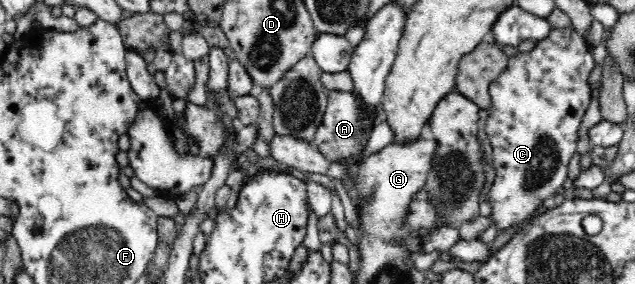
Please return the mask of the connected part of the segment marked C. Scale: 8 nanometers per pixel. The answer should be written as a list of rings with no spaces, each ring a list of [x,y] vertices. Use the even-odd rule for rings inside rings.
[[[571,27],[562,29],[553,29],[550,35],[545,40],[536,42],[536,46],[524,54],[518,53],[516,56],[508,57],[508,64],[506,64],[506,70],[499,74],[488,87],[488,92],[491,98],[491,105],[489,110],[489,116],[486,118],[485,131],[488,133],[492,147],[492,162],[490,166],[494,167],[496,171],[495,181],[492,185],[490,195],[490,201],[486,212],[490,219],[494,220],[494,223],[499,226],[499,230],[508,228],[516,222],[524,220],[534,209],[539,206],[550,202],[550,195],[558,190],[562,186],[563,182],[566,182],[568,174],[568,162],[572,158],[572,154],[576,151],[576,145],[580,138],[578,131],[580,130],[580,123],[588,110],[588,106],[592,104],[592,84],[590,83],[590,75],[597,66],[596,60],[590,50],[589,44],[585,39],[578,35]]]

